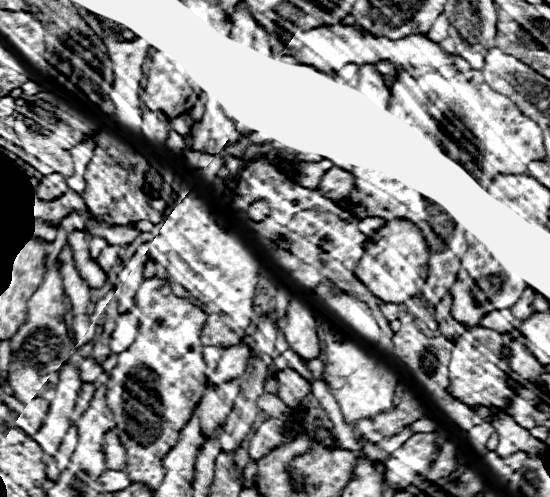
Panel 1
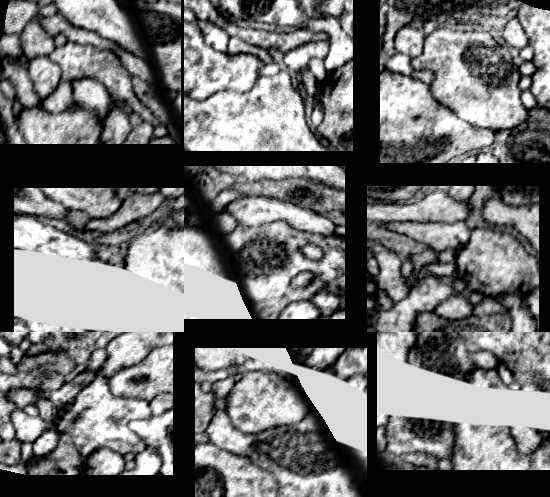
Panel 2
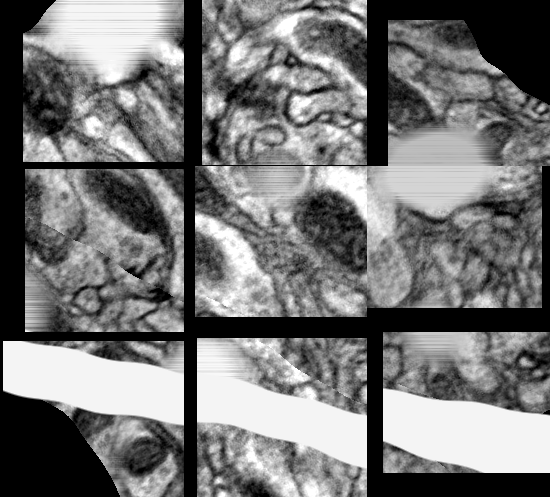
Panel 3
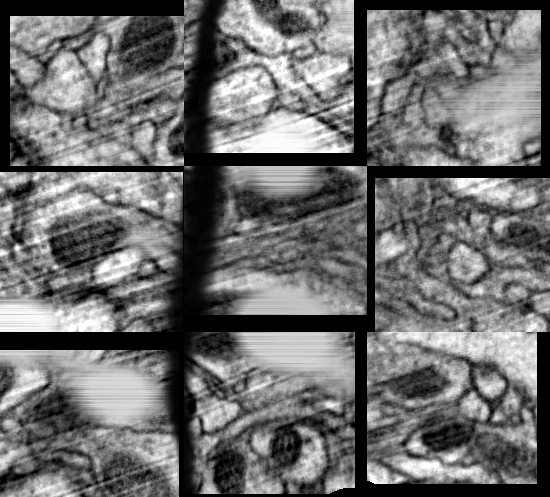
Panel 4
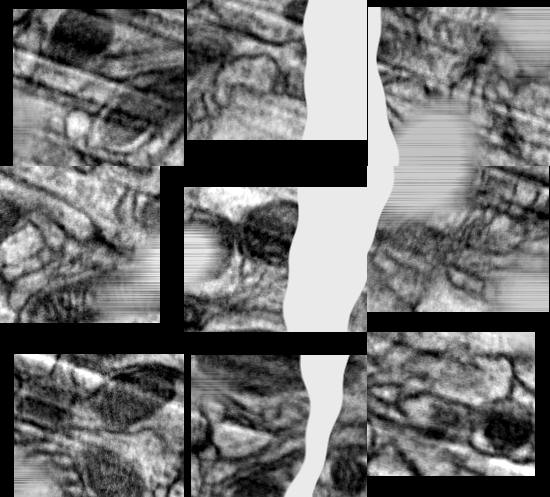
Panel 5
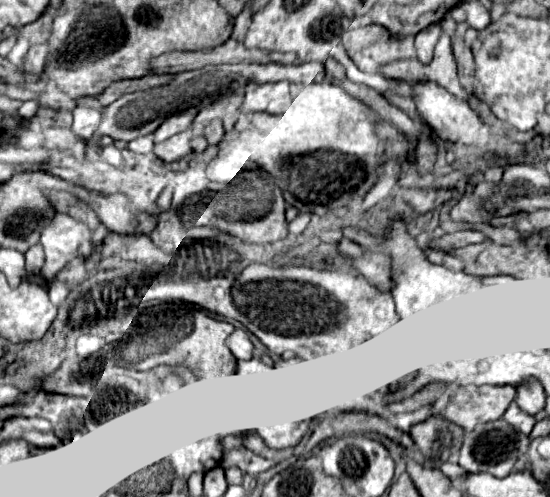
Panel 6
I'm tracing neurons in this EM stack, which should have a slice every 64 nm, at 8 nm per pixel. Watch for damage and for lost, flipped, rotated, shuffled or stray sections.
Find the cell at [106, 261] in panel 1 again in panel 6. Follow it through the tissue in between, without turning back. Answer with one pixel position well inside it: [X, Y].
[240, 344]

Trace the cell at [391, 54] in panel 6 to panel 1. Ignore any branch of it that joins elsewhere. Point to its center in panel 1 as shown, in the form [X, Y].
[428, 359]

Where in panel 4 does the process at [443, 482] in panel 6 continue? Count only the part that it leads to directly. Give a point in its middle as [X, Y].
[379, 478]

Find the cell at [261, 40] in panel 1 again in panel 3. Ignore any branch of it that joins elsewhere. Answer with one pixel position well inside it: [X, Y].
[164, 52]

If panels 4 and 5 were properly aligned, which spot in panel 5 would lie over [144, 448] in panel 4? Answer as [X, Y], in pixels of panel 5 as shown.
[119, 449]

